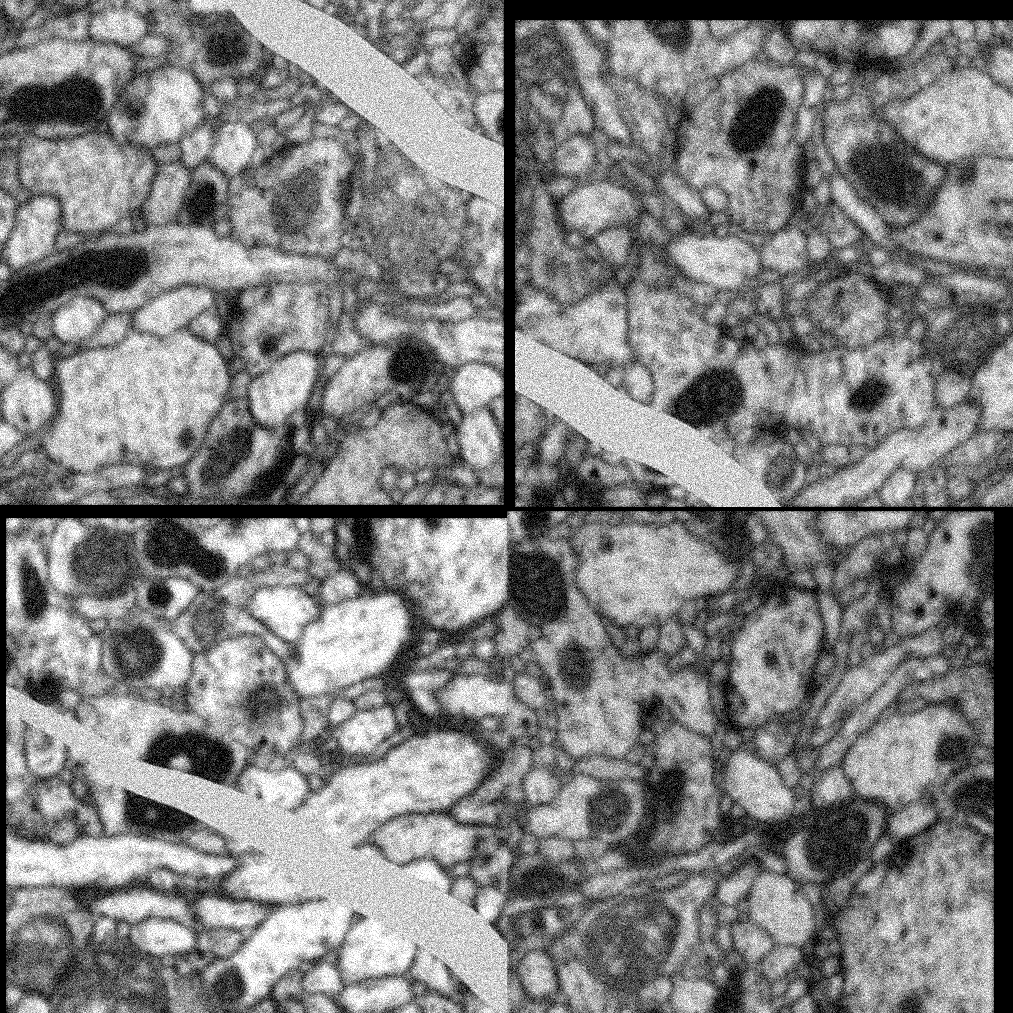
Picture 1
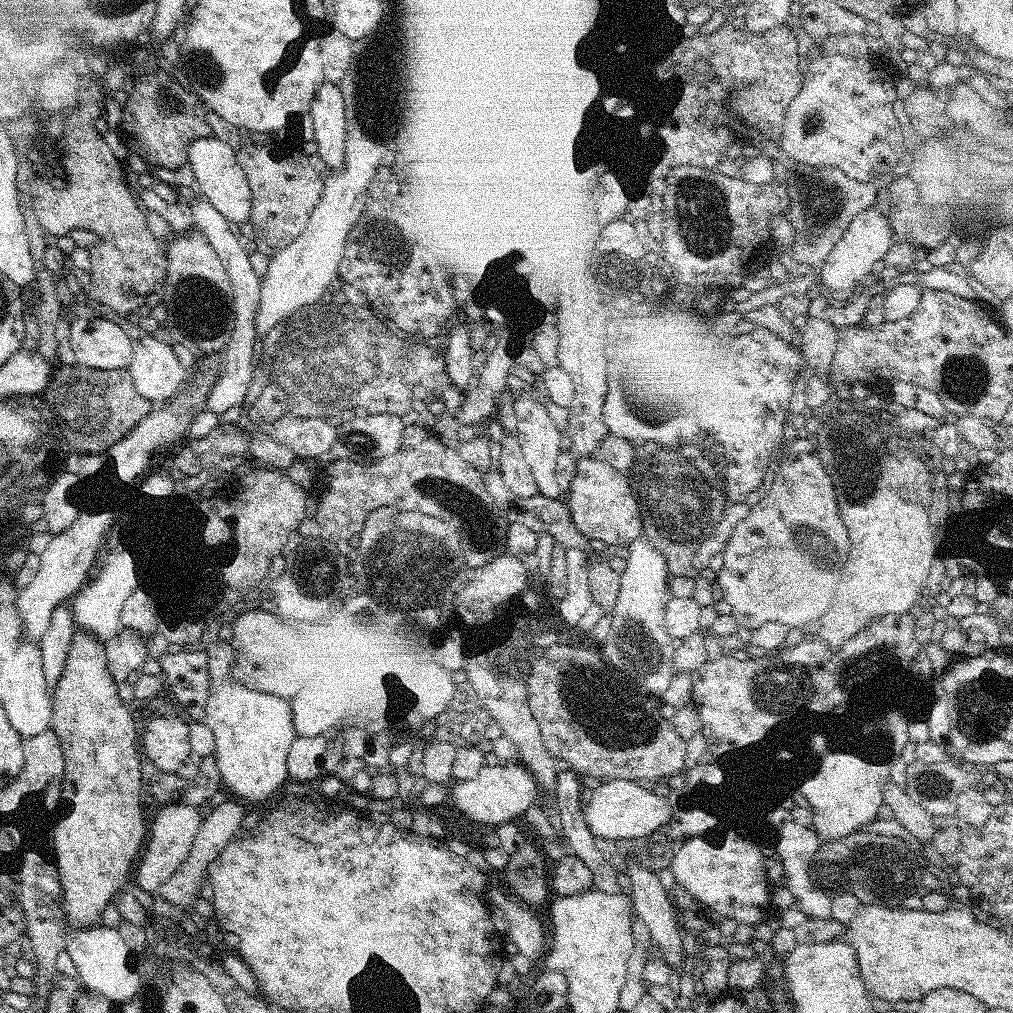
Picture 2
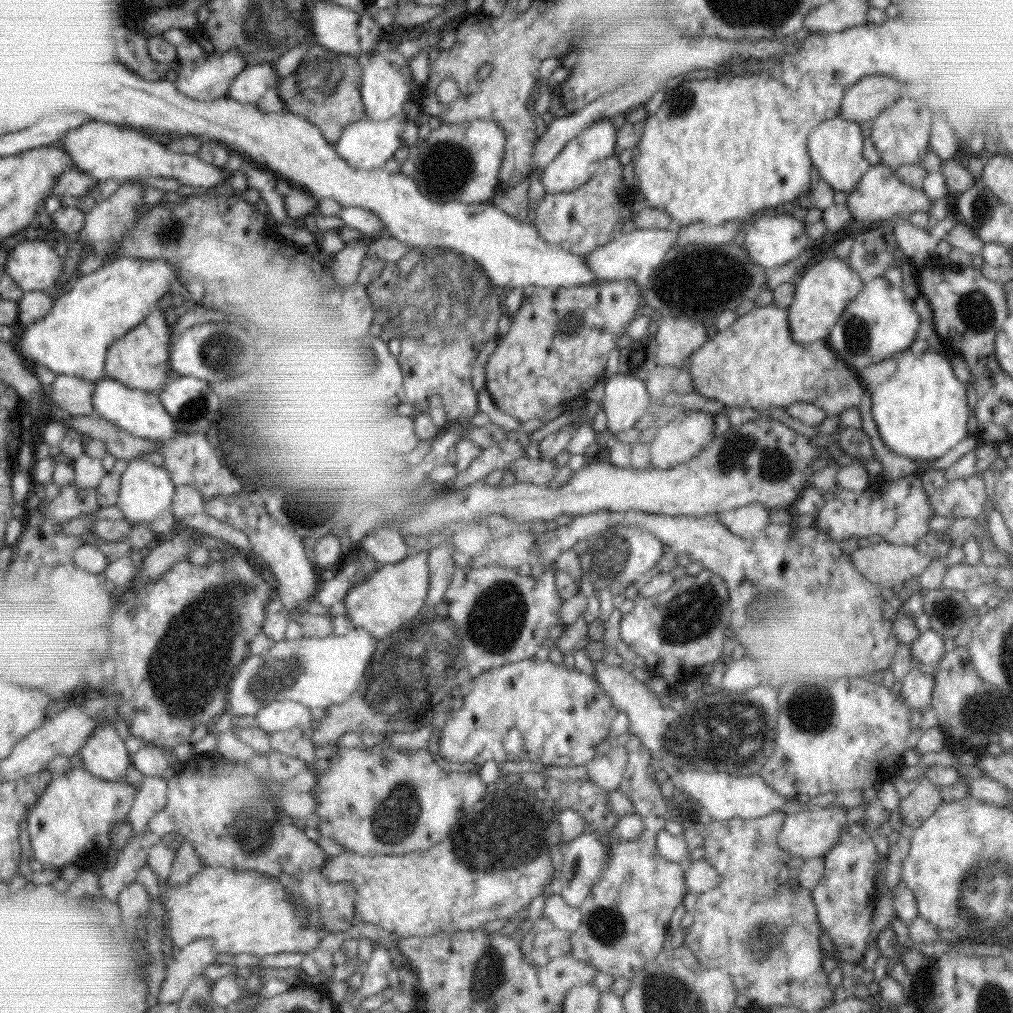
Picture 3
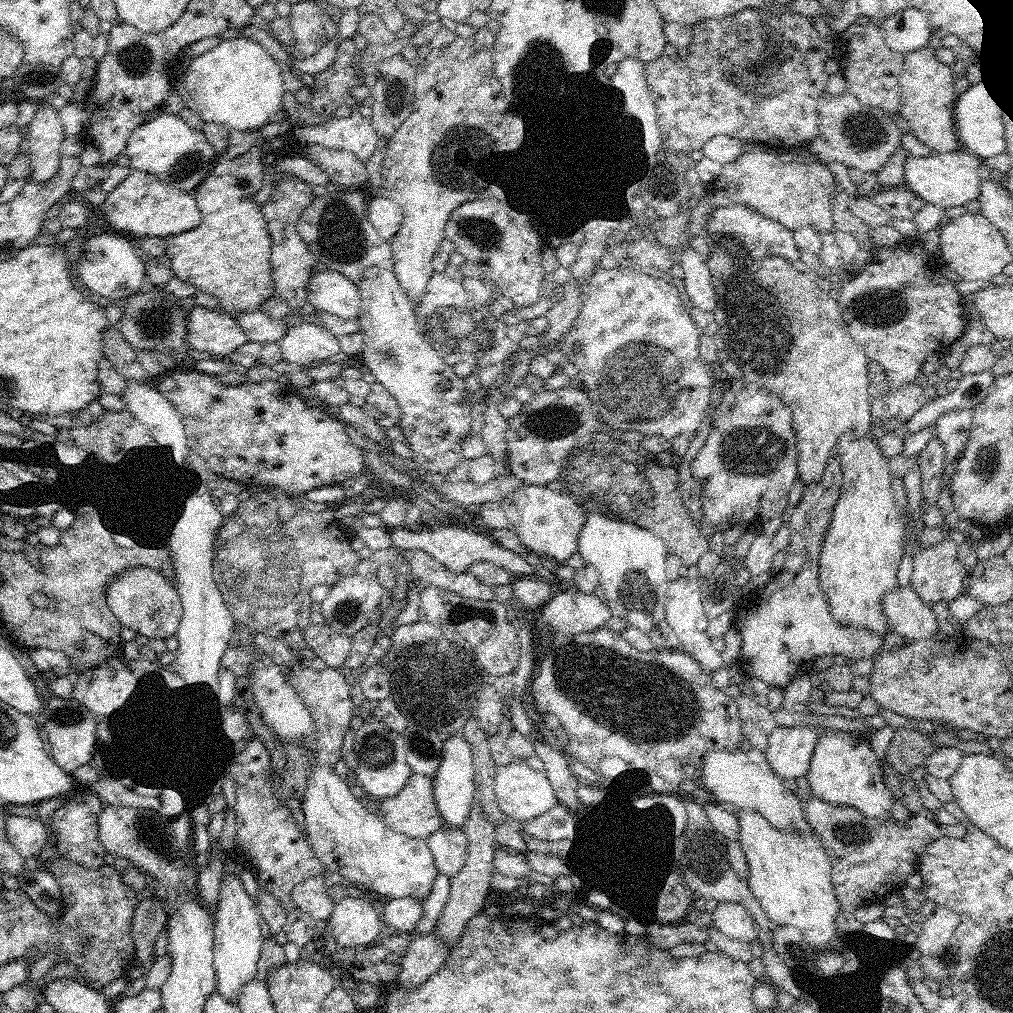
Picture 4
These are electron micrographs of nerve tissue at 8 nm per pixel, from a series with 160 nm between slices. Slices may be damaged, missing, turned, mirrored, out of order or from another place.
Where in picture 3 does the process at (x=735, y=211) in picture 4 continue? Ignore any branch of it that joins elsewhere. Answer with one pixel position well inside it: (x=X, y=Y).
(x=585, y=859)

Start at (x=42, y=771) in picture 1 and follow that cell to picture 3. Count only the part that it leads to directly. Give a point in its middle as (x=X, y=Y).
(x=347, y=266)

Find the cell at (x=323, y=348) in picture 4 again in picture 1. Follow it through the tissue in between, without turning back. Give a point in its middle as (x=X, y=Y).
(x=232, y=146)

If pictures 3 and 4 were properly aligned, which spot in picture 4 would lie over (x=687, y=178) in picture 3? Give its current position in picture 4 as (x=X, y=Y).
(x=53, y=358)

